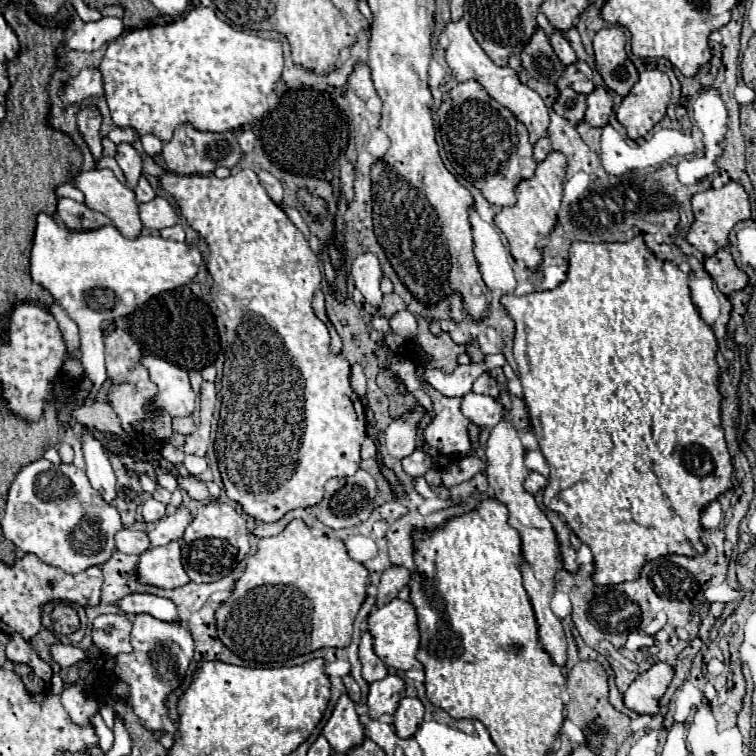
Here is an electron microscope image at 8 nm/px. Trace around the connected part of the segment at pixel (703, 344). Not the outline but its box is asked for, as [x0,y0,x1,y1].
[502,236,734,586]

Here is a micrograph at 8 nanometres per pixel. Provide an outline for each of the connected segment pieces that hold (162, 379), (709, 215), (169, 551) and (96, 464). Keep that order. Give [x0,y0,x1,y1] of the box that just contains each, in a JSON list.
[[144,356,196,416],[686,182,750,256],[134,542,190,588],[78,426,116,502]]

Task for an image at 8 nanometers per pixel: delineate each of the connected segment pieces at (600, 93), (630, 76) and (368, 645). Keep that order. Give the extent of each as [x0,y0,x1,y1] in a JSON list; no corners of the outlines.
[[584,88,612,128],[594,28,638,96],[360,630,388,684]]

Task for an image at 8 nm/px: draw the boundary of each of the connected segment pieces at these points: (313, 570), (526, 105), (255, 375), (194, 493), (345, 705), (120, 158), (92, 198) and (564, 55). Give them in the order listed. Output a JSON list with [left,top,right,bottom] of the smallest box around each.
[[216,520,368,664],[444,20,550,144],[160,168,366,522],[178,476,216,502],[322,694,364,754],[116,144,142,188],[74,170,144,238],[550,30,576,66]]

